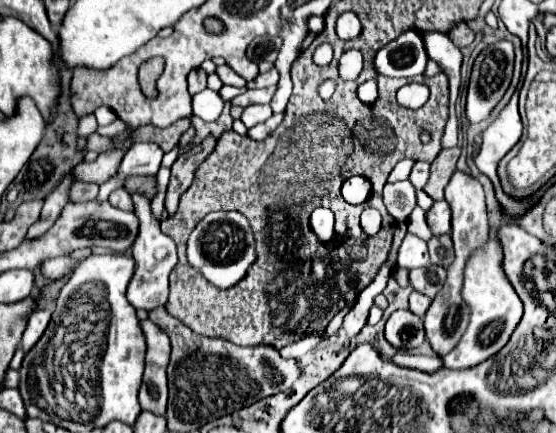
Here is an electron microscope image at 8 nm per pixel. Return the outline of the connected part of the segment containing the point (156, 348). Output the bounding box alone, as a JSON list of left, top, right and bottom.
[139,320,171,414]

